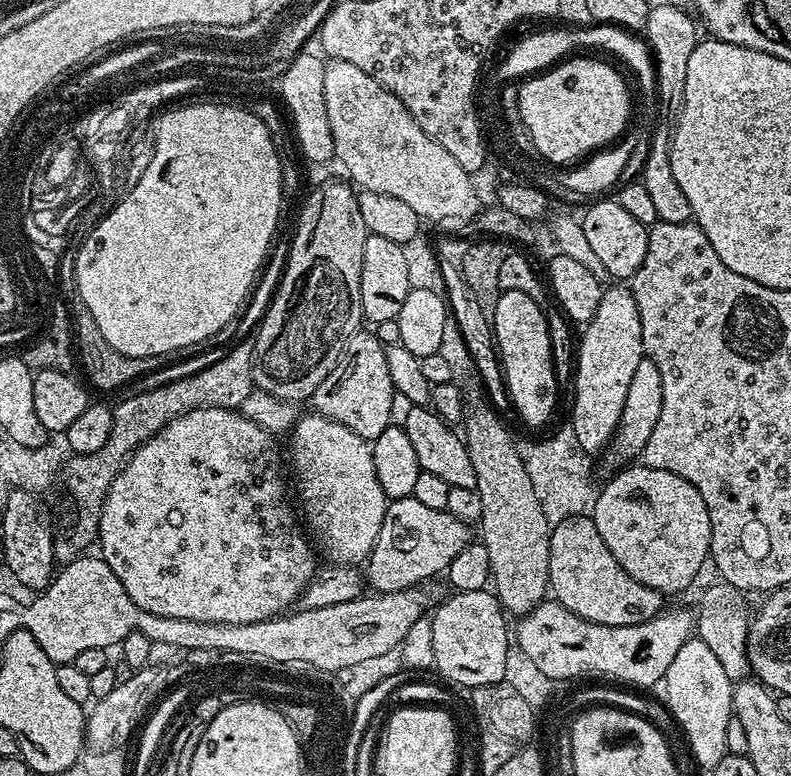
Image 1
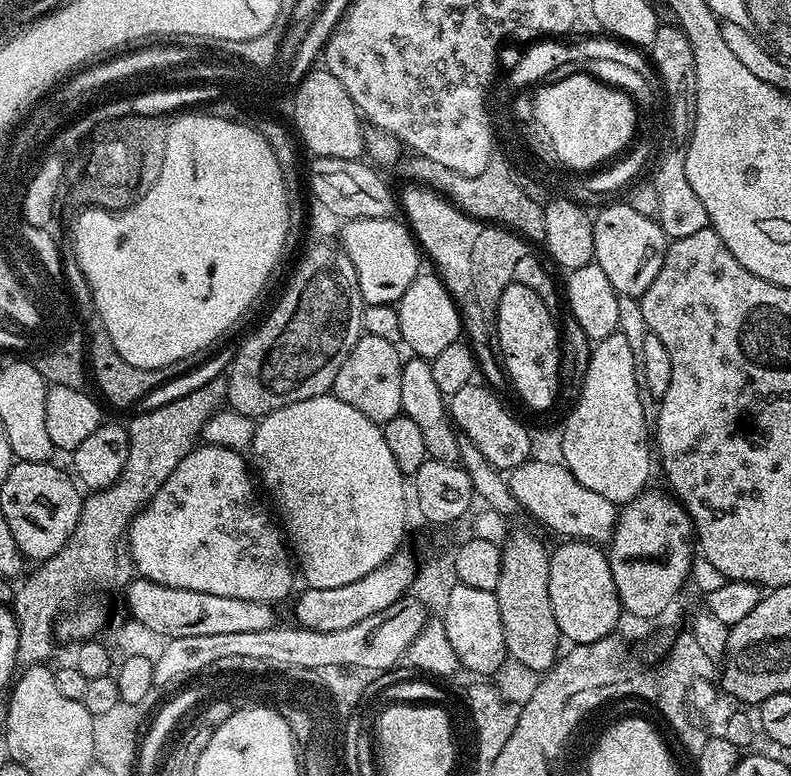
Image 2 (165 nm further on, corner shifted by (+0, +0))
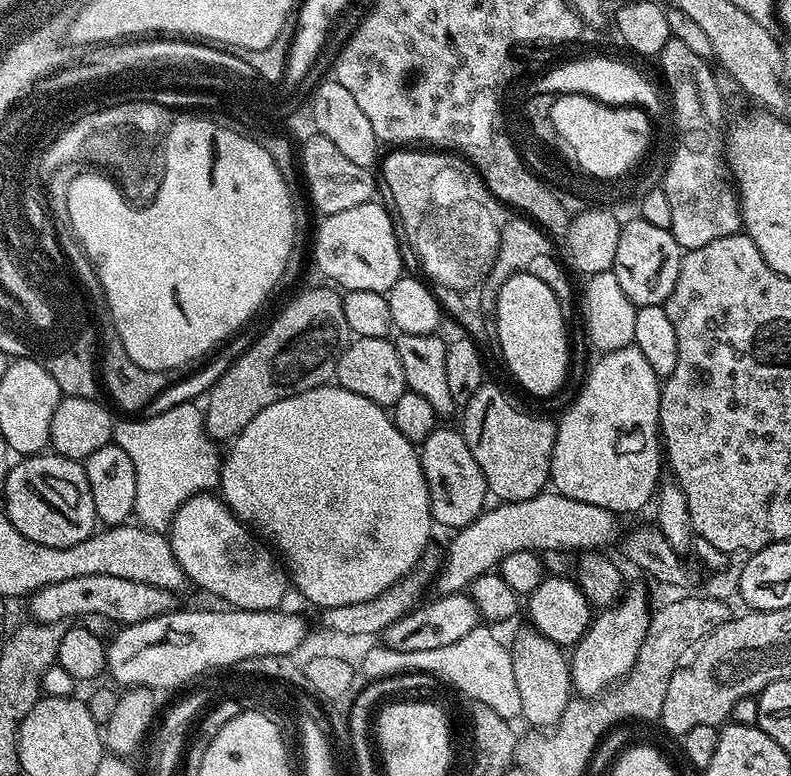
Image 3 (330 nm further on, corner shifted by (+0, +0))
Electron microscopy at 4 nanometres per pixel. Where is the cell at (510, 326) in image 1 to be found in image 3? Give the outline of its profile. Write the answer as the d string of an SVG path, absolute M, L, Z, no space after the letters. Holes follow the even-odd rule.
M529 272L508 279L496 299L498 352L504 355L513 378L536 396L554 395L568 376L568 328L564 316L566 310L554 298L554 290Z

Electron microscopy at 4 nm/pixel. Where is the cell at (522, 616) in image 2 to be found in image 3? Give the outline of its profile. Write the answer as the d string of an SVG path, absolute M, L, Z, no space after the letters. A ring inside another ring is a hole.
M525 626L510 641L515 684L522 698L520 716L528 719L536 730L551 730L560 723L568 701L573 699L572 669L569 657L561 645L550 642L538 629Z

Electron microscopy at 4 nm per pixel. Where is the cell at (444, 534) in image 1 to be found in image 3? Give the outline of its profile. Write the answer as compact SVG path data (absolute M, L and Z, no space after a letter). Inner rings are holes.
M229 607L224 611L228 612L177 610L121 627L107 645L107 675L124 688L180 688L195 676L203 677L212 665L227 666L253 653L290 654L310 633L310 626L302 617L285 610L251 612Z

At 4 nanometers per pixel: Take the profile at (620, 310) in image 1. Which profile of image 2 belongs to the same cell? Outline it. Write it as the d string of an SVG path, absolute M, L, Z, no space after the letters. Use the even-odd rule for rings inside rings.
M619 330L614 334L610 334L610 338L602 338L595 341L592 353L588 356L588 369L584 372L584 385L580 388L580 397L576 400L576 405L572 408L572 413L568 416L568 421L563 421L564 433L562 434L562 460L565 468L570 470L570 474L574 474L574 478L578 478L578 482L582 482L582 486L586 486L589 490L594 490L597 494L602 494L602 498L610 498L610 502L617 506L623 506L632 501L641 492L649 487L648 479L652 476L652 462L654 466L654 448L650 443L650 424L643 414L642 401L639 398L640 386L636 381L634 350L630 348L623 333Z

